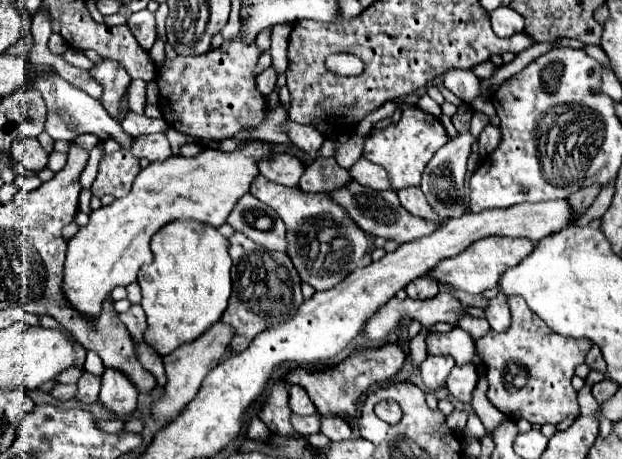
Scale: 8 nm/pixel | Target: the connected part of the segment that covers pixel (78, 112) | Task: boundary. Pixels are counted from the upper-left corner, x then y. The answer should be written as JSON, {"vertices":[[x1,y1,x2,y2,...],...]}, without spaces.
{"vertices":[[57,73,51,75,39,75,35,77,31,89,37,89,43,93,43,99,47,103,47,121,45,121,45,131,53,137,53,139,63,139,63,141,73,141,75,137,83,135,83,133,93,133,99,139,113,137,121,149,129,151,129,143,133,143,133,137,129,133,123,131,123,127,119,125,119,121,115,121,105,107,101,107,101,103,93,97,89,97,85,91,79,91,77,87,69,85,67,81,63,81]]}

